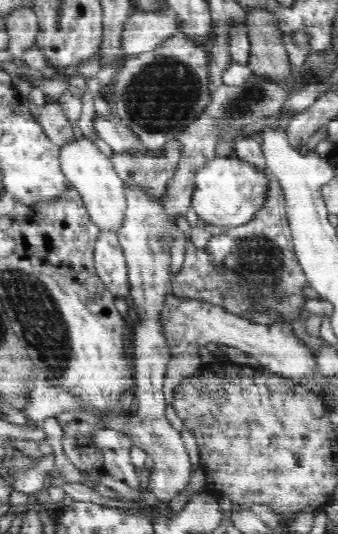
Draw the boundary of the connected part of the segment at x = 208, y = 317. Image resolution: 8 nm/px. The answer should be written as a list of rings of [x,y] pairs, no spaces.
[[[168,293],[162,305],[162,332],[166,336],[170,350],[170,359],[166,368],[165,384],[163,387],[164,402],[173,403],[173,391],[191,374],[198,373],[202,365],[200,349],[208,343],[216,343],[221,348],[236,347],[247,355],[257,359],[259,363],[272,373],[294,377],[296,383],[309,383],[314,379],[312,371],[316,369],[316,355],[313,350],[300,343],[297,334],[293,332],[289,323],[276,323],[276,325],[258,325],[250,322],[238,314],[230,313],[224,306],[214,305],[210,301],[198,299],[180,299]]]

